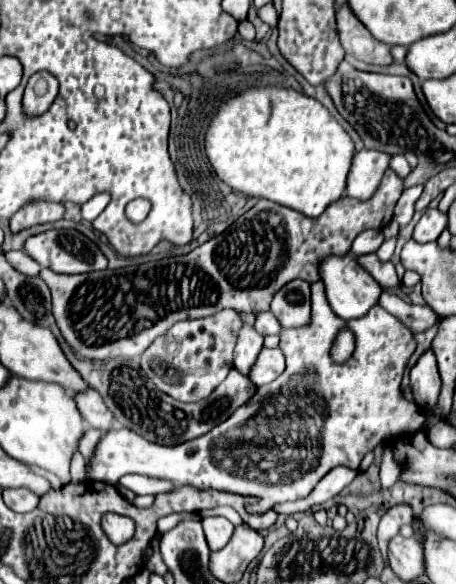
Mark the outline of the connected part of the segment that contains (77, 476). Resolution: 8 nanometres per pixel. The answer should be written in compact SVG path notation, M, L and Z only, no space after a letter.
M78 450L70 462L70 474L72 474L72 482L84 482L86 480L86 462Z

